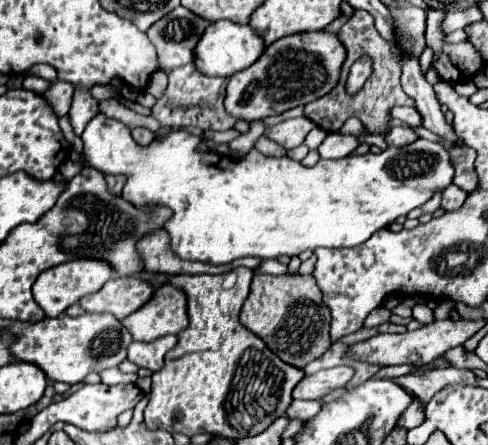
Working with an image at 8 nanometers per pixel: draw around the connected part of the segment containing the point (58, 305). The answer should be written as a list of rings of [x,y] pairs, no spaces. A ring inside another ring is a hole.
[[[77,258],[77,260],[71,260],[71,262],[65,262],[65,264],[59,264],[59,266],[53,266],[49,270],[43,270],[39,274],[39,278],[35,280],[33,284],[33,296],[35,296],[35,302],[43,308],[45,316],[59,316],[65,312],[65,308],[69,308],[71,304],[77,304],[79,298],[87,296],[87,294],[93,294],[97,290],[103,288],[103,284],[113,278],[113,266],[105,260],[97,260],[97,258]]]

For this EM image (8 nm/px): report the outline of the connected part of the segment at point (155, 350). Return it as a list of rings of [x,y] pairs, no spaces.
[[[163,336],[155,342],[131,342],[127,350],[127,358],[141,368],[149,368],[153,372],[161,370],[165,354],[173,350],[177,344],[177,336]]]

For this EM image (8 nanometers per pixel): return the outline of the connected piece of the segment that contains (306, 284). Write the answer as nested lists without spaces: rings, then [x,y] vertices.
[[[255,274],[249,298],[241,310],[241,324],[257,334],[283,362],[305,368],[311,360],[319,358],[329,346],[331,312],[321,300],[321,290],[315,278],[303,274]]]

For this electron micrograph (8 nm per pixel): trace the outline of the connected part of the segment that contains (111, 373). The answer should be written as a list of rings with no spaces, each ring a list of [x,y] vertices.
[[[107,368],[101,372],[101,382],[105,384],[135,384],[137,374],[123,374],[119,368]]]

